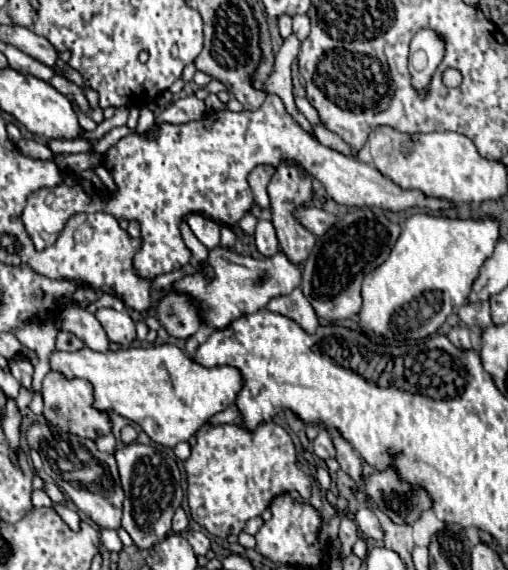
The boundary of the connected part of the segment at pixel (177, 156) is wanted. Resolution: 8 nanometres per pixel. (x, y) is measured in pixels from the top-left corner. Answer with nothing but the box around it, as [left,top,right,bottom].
[21,94,457,280]

